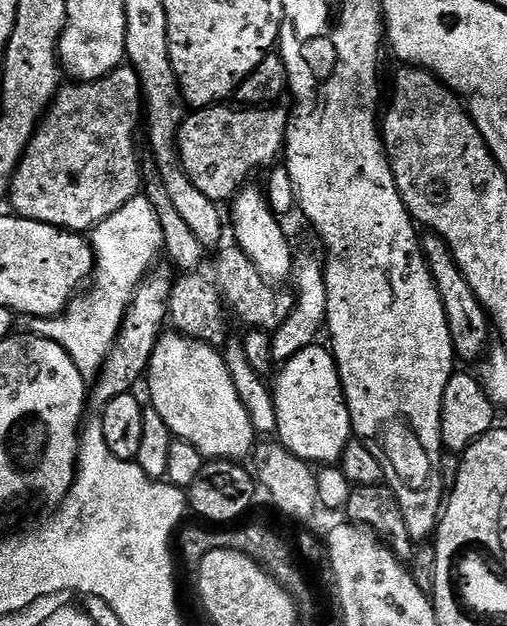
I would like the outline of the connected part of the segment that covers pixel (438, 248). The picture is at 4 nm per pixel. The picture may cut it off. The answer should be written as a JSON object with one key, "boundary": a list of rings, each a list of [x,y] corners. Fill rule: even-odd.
{"boundary":[[[429,236],[429,239],[426,237],[423,242],[423,253],[428,261],[433,279],[437,282],[437,288],[441,292],[441,299],[445,305],[445,315],[449,317],[449,331],[454,351],[460,357],[462,354],[465,358],[484,359],[491,346],[489,343],[491,319],[485,313],[485,307],[482,306],[473,289],[467,284],[463,272],[455,264],[444,240],[436,236]]]}

